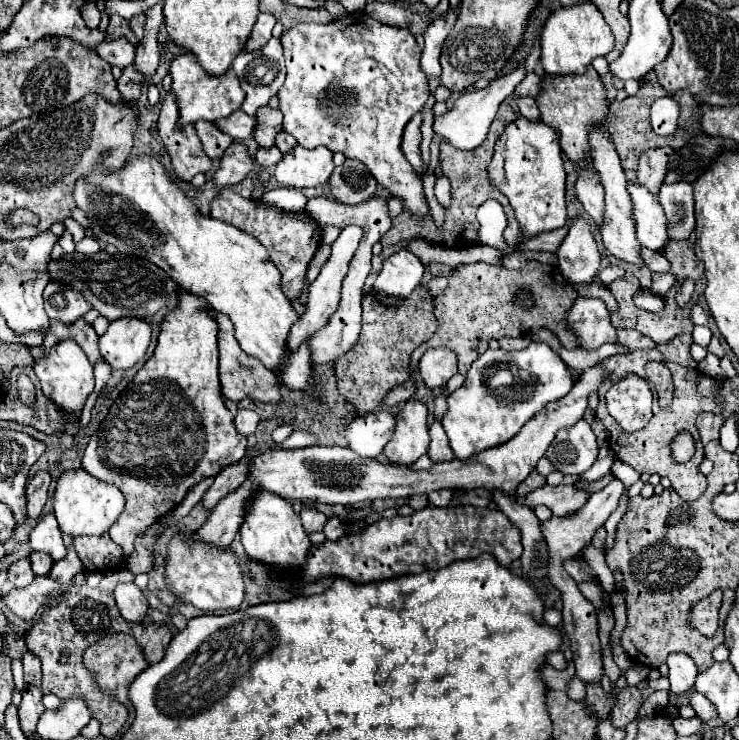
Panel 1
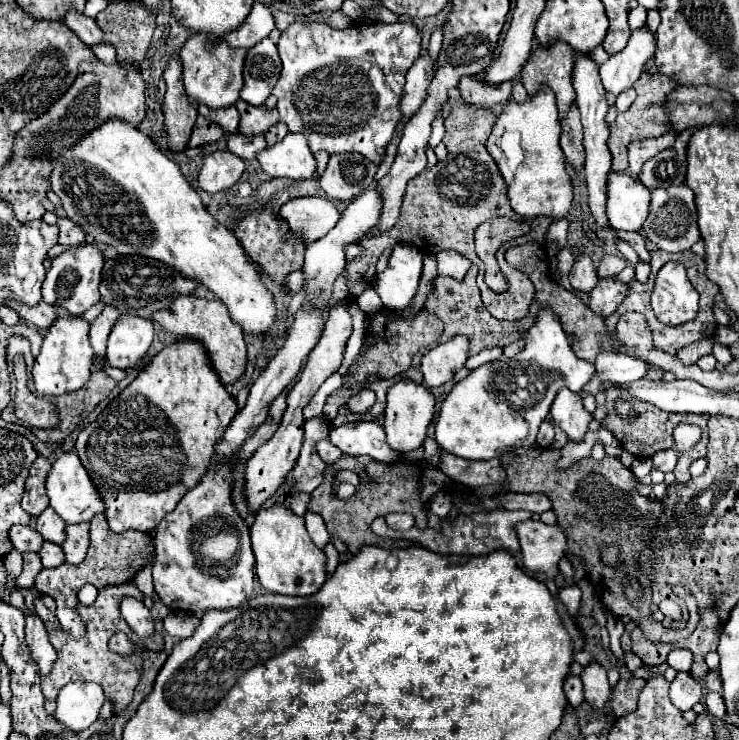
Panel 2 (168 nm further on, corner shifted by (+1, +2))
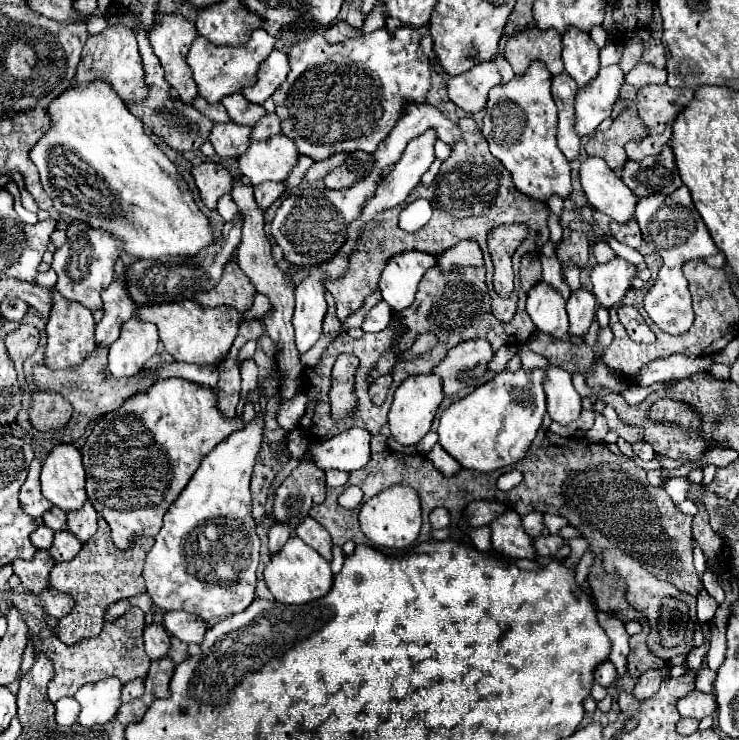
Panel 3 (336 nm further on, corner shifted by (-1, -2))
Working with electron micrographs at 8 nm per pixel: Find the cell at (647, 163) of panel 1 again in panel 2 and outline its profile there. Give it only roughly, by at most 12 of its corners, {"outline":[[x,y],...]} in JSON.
{"outline":[[672,131],[628,145],[628,171],[638,175],[652,155],[670,147]]}

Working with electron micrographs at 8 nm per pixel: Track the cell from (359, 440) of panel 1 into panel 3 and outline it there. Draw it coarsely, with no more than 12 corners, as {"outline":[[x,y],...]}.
{"outline":[[346,429],[310,447],[324,471],[356,471],[370,461],[370,433]]}

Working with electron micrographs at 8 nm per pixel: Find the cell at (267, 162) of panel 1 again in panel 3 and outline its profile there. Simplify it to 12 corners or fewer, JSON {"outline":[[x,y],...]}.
{"outline":[[218,123],[210,133],[216,153],[238,159],[250,147],[250,127]]}

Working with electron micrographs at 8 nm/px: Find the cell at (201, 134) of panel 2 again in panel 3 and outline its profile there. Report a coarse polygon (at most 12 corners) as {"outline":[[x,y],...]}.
{"outline":[[136,31],[148,97],[128,109],[172,149],[196,151],[214,123],[170,99],[148,33]]}

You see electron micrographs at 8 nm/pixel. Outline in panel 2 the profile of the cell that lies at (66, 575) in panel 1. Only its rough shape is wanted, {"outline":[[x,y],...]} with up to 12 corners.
{"outline":[[90,523],[66,525],[66,563],[80,565],[90,545]]}

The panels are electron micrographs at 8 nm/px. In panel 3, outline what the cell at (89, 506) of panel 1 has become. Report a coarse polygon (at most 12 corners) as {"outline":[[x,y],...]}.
{"outline":[[56,445],[42,465],[42,495],[62,511],[88,501],[80,451]]}

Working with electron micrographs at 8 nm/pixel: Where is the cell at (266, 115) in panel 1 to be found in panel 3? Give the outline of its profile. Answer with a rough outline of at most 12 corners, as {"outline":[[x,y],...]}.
{"outline":[[242,93],[222,99],[230,119],[254,127],[266,115]]}

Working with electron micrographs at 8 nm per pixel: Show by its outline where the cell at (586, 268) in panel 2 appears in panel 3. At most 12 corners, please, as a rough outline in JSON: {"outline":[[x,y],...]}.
{"outline":[[580,287],[568,303],[570,335],[594,321],[596,297]]}

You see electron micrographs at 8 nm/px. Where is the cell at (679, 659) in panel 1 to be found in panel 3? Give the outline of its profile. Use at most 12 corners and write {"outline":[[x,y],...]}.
{"outline":[[696,689],[678,701],[682,717],[702,719],[716,709],[712,695]]}

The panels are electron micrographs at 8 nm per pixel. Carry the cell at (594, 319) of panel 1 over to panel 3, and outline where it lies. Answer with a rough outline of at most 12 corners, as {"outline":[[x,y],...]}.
{"outline":[[614,257],[590,273],[604,309],[620,303],[636,267]]}

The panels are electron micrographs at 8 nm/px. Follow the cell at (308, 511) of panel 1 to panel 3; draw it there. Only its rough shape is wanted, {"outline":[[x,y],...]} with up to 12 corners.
{"outline":[[314,519],[296,527],[296,535],[324,559],[332,559],[328,531]]}

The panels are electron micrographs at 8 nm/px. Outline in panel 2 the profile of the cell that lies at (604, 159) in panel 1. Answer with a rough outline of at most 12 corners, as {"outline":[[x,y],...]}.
{"outline":[[576,51],[572,87],[584,125],[588,205],[606,217],[608,105],[598,65]]}

